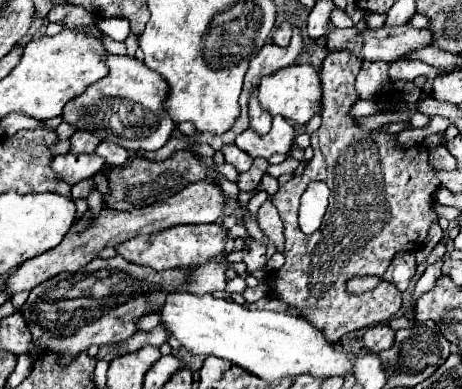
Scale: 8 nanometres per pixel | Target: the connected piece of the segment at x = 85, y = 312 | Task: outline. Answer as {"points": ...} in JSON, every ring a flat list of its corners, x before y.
{"points":[[218,254,218,258,210,258,206,266,194,270,156,272,148,266,130,264,122,256,96,258,92,260,92,272,82,268,74,274,58,274,58,278,36,286,26,302,24,318,28,318,28,326,32,326,34,342,50,352,60,352,60,362,68,364,92,344,104,346,108,342,128,340,138,330,134,322,154,310,162,310,162,302,166,302,166,294,170,292,210,294,222,290,224,264,226,254]]}

